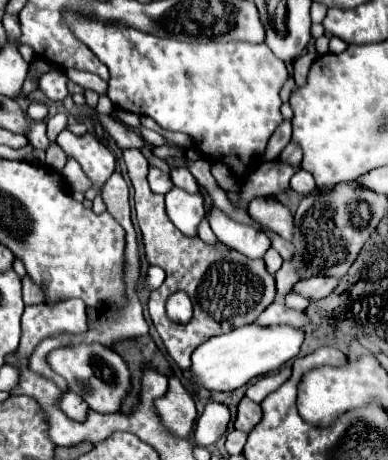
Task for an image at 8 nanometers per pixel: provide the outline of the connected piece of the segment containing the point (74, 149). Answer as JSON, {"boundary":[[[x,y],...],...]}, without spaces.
{"boundary":[[[61,131],[57,137],[59,147],[75,161],[81,163],[87,177],[93,181],[93,189],[85,193],[87,199],[93,201],[95,193],[103,187],[103,183],[115,171],[115,157],[113,153],[91,133],[73,135],[71,131]]]}

